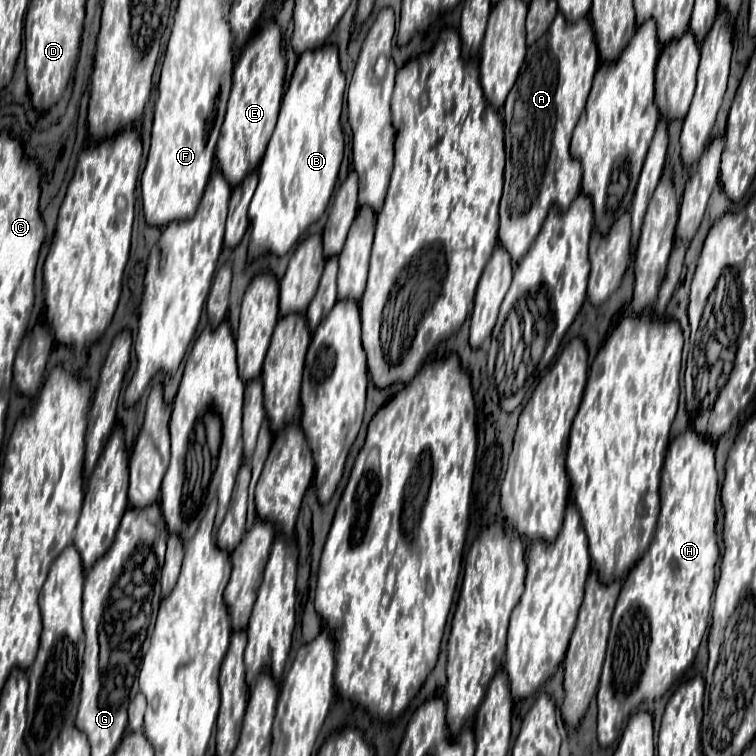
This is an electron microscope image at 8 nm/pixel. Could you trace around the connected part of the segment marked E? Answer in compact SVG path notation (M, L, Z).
M277 23L265 25L245 45L233 69L233 87L227 105L227 115L217 141L217 161L225 179L235 187L241 179L259 167L269 135L273 133L279 105L283 97L285 57L281 51L281 27Z

